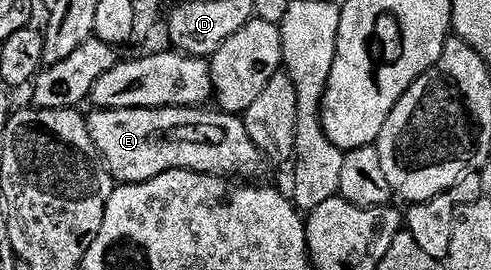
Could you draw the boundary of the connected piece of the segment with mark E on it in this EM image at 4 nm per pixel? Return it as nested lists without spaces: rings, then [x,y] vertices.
[[[200,106],[197,108],[105,108],[95,110],[87,116],[87,125],[89,126],[89,134],[93,138],[93,142],[97,146],[97,150],[103,156],[103,163],[107,165],[107,169],[111,171],[111,177],[119,184],[140,184],[141,182],[149,182],[153,178],[160,176],[162,172],[169,170],[189,170],[190,172],[200,172],[206,176],[222,176],[224,178],[238,178],[240,181],[247,182],[262,170],[265,165],[265,157],[257,146],[253,146],[253,138],[249,138],[249,130],[245,130],[245,122],[242,115],[224,112],[222,110],[214,110],[210,112],[210,107]]]

